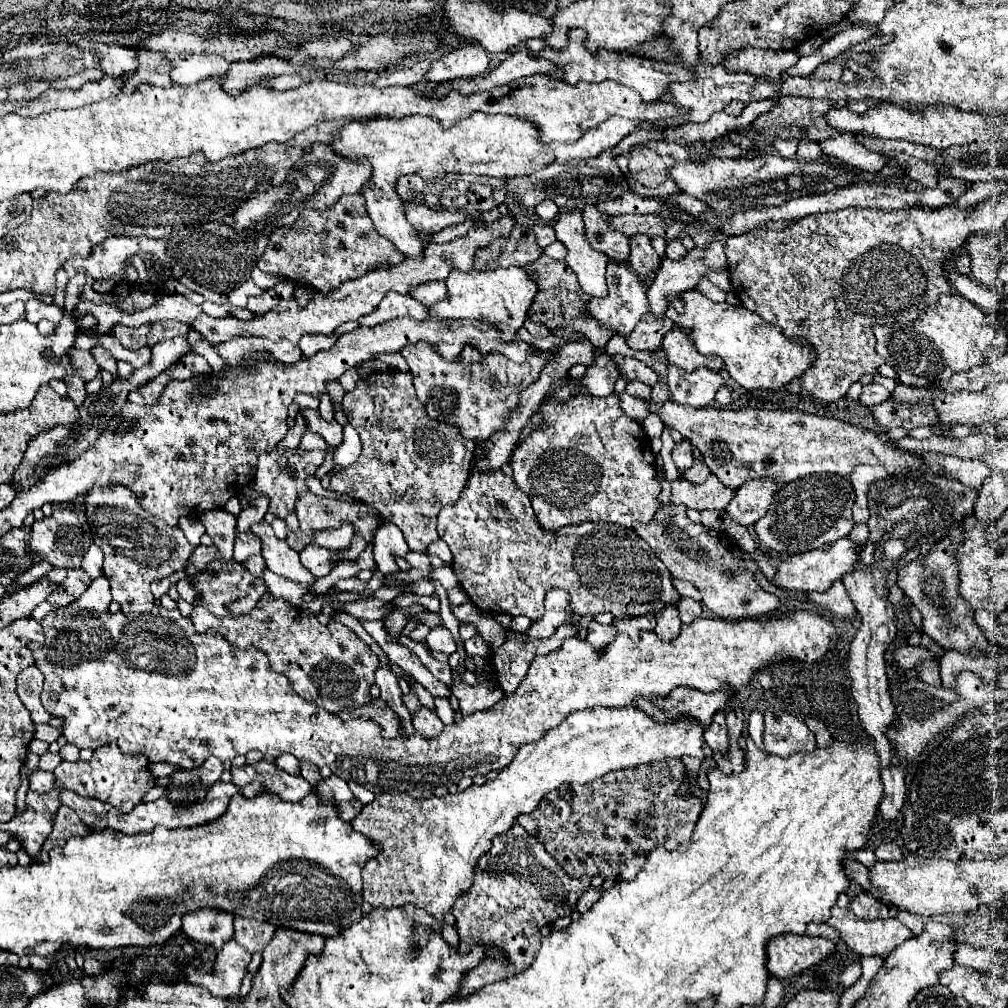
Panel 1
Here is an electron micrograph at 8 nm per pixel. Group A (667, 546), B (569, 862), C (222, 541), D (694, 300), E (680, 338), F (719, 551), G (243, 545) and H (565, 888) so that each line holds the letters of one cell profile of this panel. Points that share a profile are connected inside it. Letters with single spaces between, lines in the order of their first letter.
A F
B
C
D
E
G
H

